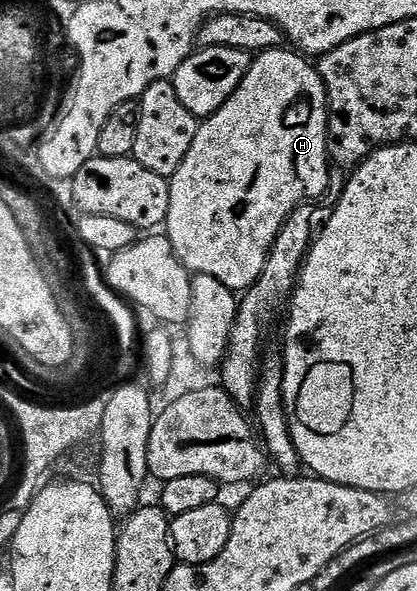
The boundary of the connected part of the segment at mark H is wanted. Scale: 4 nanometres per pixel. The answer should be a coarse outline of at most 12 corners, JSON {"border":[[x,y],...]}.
{"border":[[262,51],[198,126],[163,224],[244,293],[329,190],[329,98]]}

